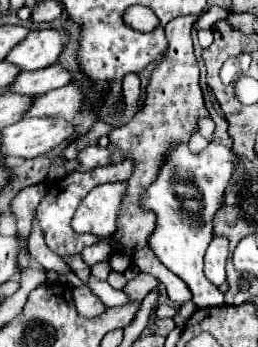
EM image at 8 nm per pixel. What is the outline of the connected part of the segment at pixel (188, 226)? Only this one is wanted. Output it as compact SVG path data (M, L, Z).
M177 143L173 151L165 155L155 183L139 197L139 207L155 213L155 229L147 239L147 245L169 271L189 285L199 309L223 305L223 293L209 283L203 273L203 257L213 239L213 215L221 207L223 191L235 163L239 163L239 159L233 151L219 143L209 143L199 153L193 153L187 143Z

